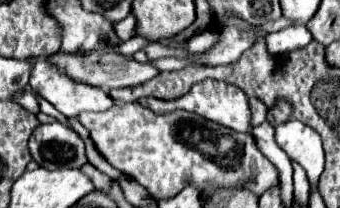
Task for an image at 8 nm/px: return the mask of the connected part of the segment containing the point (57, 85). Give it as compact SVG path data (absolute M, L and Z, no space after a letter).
M39 58L35 62L29 86L33 88L33 92L49 100L59 112L63 112L69 118L77 118L81 112L87 110L103 112L115 106L115 100L109 96L109 92L95 86L73 82L45 58Z

